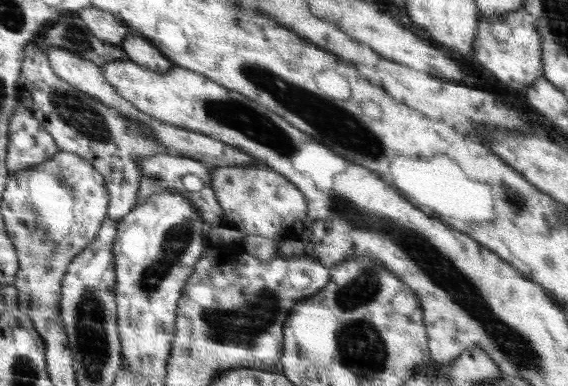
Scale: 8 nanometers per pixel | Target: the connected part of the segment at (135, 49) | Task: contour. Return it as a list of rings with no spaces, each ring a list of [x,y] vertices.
[[[138,33],[129,34],[122,46],[129,59],[155,72],[169,72],[174,66],[171,58],[166,57],[150,40]]]

